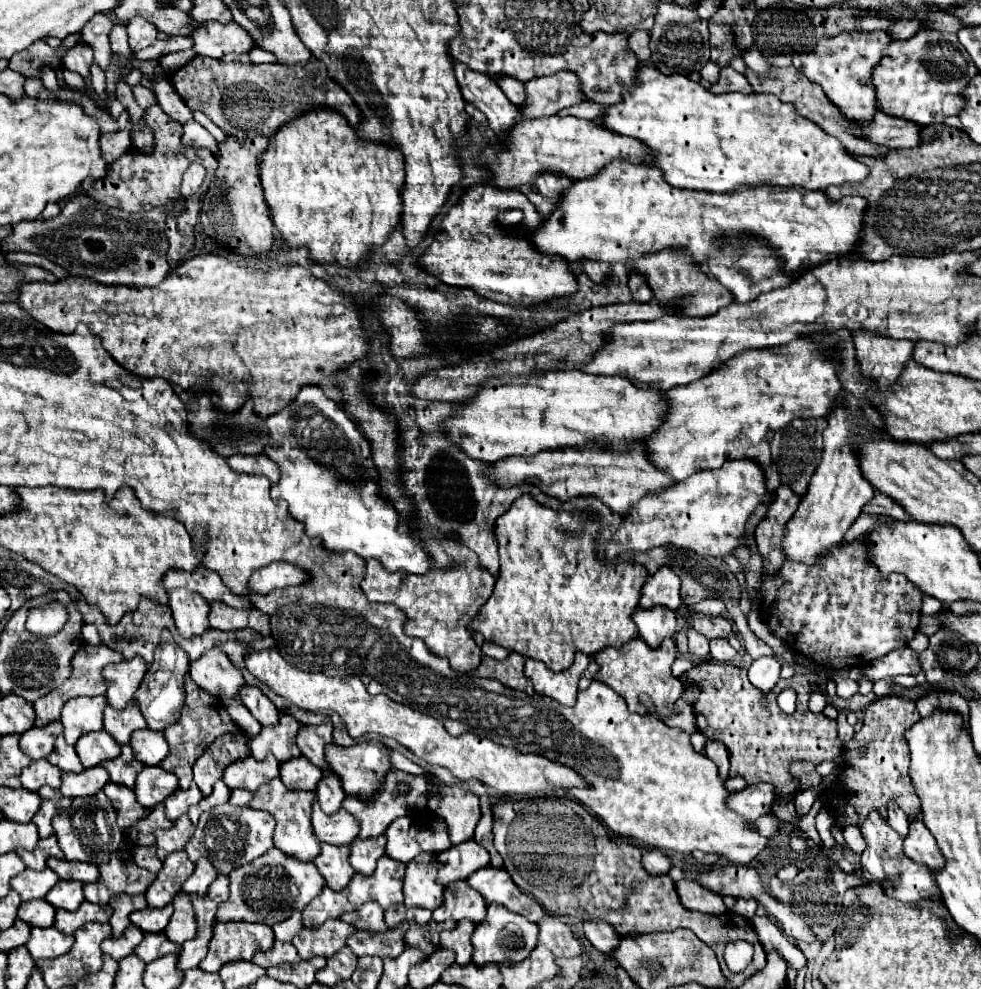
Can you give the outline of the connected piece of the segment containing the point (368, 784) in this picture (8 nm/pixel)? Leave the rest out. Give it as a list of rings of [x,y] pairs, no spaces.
[[[380,741],[340,747],[330,743],[326,751],[330,771],[340,777],[348,795],[370,797],[382,787],[382,777],[392,769],[388,749]]]

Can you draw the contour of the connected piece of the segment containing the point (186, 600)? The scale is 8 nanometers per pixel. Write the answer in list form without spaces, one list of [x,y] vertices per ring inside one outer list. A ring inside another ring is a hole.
[[[172,589],[168,597],[170,597],[170,609],[176,621],[176,629],[182,637],[202,635],[206,629],[210,629],[208,625],[210,603],[208,601],[184,589]]]

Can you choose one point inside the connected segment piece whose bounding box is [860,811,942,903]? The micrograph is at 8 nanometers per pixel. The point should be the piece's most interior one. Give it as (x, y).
(884, 862)

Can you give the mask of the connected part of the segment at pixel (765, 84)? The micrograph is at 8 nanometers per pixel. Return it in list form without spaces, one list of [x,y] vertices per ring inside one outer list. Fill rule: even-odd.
[[[792,65],[790,67],[784,67],[784,69],[778,69],[778,67],[770,67],[770,71],[766,75],[758,75],[754,73],[750,67],[746,67],[744,71],[744,77],[748,79],[748,83],[752,85],[754,93],[772,93],[776,95],[782,103],[792,103],[796,107],[796,113],[798,115],[804,115],[806,119],[810,119],[812,123],[816,123],[818,127],[822,127],[828,135],[840,139],[840,143],[850,151],[850,153],[856,153],[856,155],[868,155],[868,157],[884,157],[888,153],[888,147],[878,147],[870,141],[866,141],[864,137],[858,137],[854,133],[854,123],[850,119],[846,119],[830,101],[828,97],[824,95],[824,91],[816,85],[816,83],[810,83],[804,75],[800,75]]]

